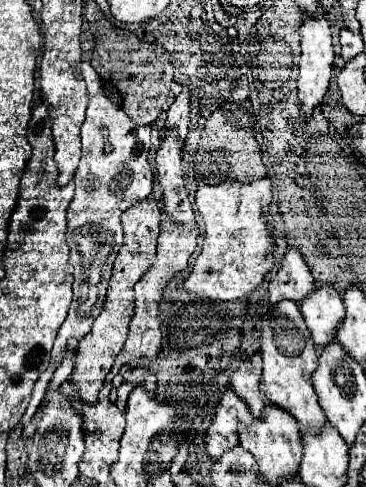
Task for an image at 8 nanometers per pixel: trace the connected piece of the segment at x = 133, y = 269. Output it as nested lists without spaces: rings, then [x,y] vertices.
[[[153,198],[141,200],[139,204],[127,208],[121,216],[125,242],[121,244],[121,252],[117,254],[117,260],[113,262],[113,272],[111,272],[103,310],[97,316],[91,334],[79,340],[77,354],[75,354],[75,368],[69,378],[71,388],[77,392],[79,400],[85,400],[85,404],[97,402],[97,394],[103,386],[103,380],[107,372],[111,370],[115,356],[119,354],[119,350],[123,348],[127,340],[127,326],[133,318],[133,286],[153,264],[157,236],[159,236],[159,216],[161,216],[161,208],[159,208],[159,202],[155,202]]]

